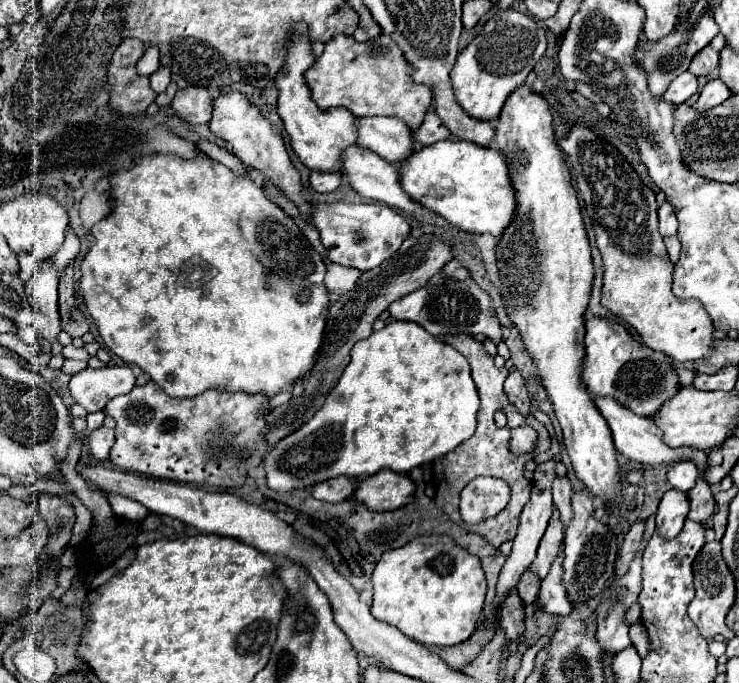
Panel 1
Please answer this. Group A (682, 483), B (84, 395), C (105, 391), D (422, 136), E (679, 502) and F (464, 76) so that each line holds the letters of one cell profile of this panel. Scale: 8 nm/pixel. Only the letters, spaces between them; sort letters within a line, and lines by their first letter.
A
B C
D
E
F

